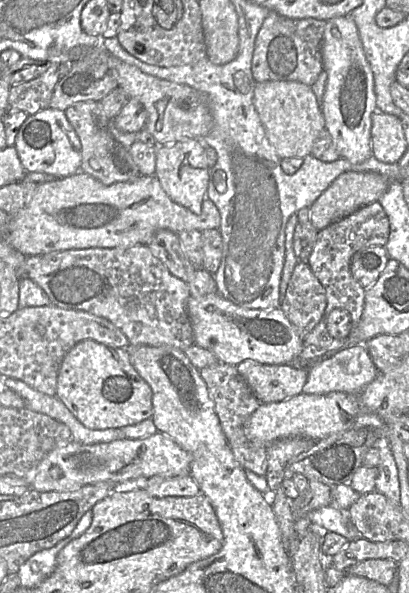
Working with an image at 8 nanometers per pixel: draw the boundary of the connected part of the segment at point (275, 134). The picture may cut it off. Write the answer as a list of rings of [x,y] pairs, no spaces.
[[[265,81],[254,85],[253,103],[270,145],[280,159],[304,158],[325,128],[321,106],[310,86],[297,81]]]

